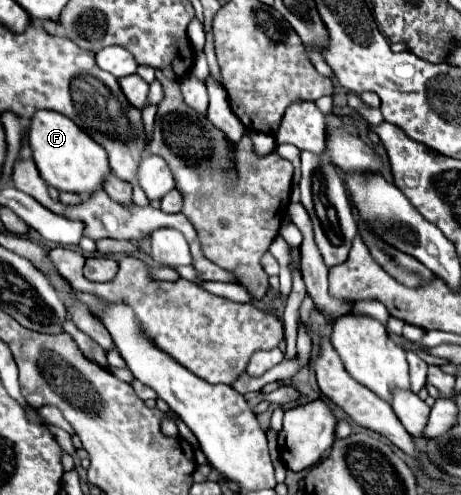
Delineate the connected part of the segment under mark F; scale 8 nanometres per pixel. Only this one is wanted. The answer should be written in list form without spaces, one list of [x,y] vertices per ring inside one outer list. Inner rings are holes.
[[[35,111],[29,121],[27,141],[31,147],[33,161],[45,183],[53,185],[57,191],[79,193],[81,197],[91,195],[103,185],[105,175],[109,173],[109,163],[105,149],[95,143],[81,127],[77,127],[69,117],[55,111]]]

